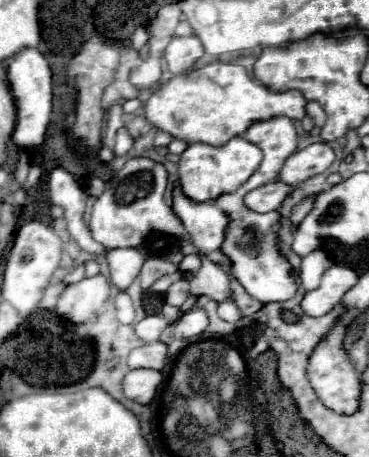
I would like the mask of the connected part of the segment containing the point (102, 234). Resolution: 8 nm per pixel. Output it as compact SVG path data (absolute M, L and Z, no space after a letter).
M146 157L130 159L116 175L108 181L106 191L96 199L90 215L90 233L96 241L100 241L106 249L114 247L138 247L148 237L148 231L156 229L162 233L170 233L180 241L184 253L194 253L192 241L184 231L180 219L172 213L168 203L164 203L164 191L168 185L166 169L150 161Z

